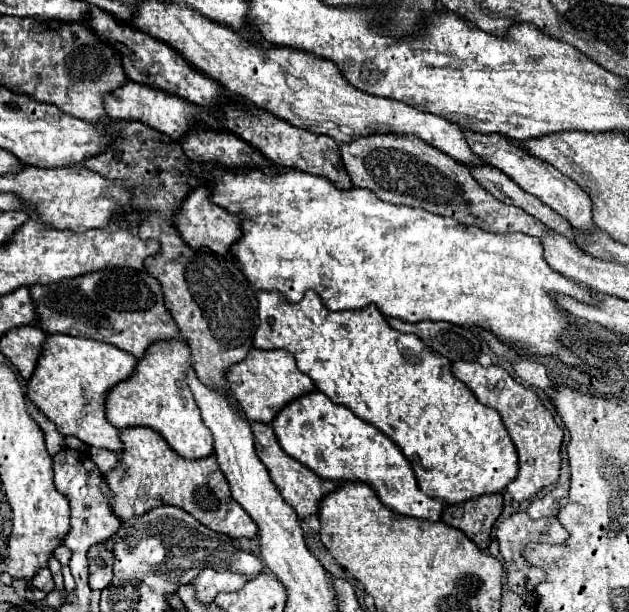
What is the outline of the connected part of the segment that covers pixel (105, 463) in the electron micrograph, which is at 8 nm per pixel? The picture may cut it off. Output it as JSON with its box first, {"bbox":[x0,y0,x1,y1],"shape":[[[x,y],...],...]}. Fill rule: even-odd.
{"bbox":[90,447,118,473],"shape":[[[96,447],[90,449],[90,459],[96,463],[96,467],[98,467],[102,473],[112,471],[112,469],[116,467],[116,463],[118,463],[118,455],[116,455],[116,453],[112,453],[112,451],[108,451],[108,449],[96,449]]]}

